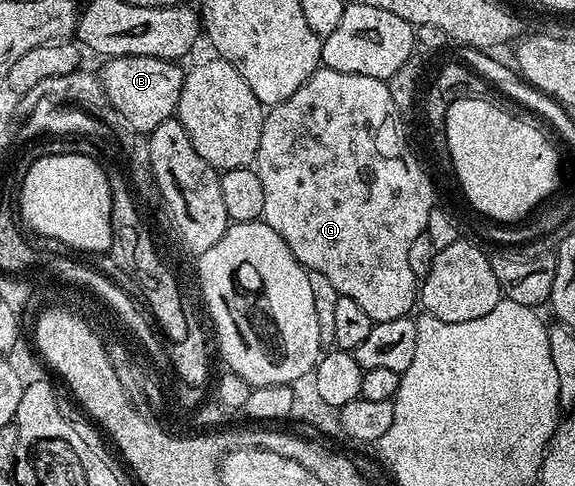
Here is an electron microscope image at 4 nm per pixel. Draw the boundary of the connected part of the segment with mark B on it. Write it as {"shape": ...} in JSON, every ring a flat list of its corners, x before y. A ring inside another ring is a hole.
{"shape":[[111,57,100,69,102,86,108,91,108,99,136,131,149,134,160,123,171,120,178,112,178,100,182,90,183,66,176,61,155,57]]}

